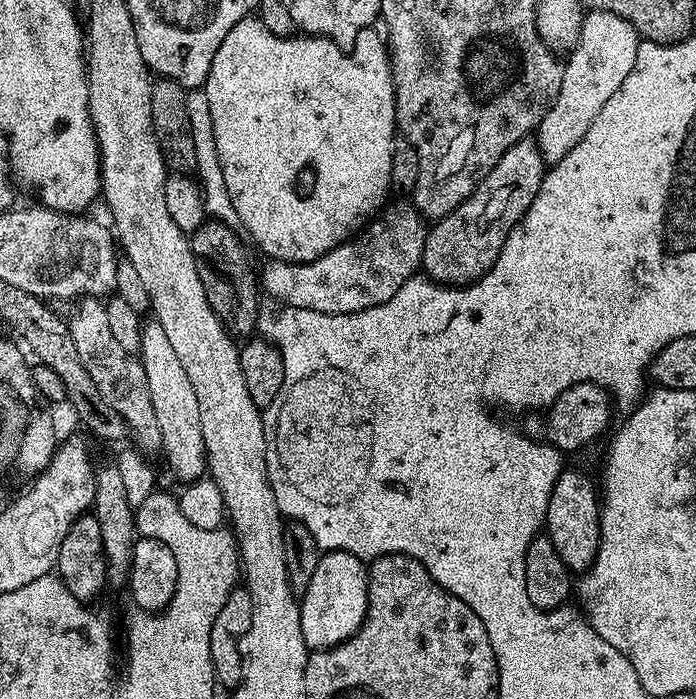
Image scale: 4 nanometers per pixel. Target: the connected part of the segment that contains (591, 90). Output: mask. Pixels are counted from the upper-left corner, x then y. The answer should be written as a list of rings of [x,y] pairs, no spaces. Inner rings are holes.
[[[589,11],[585,15],[578,42],[563,61],[564,73],[558,98],[554,98],[534,136],[545,165],[558,163],[570,154],[570,150],[574,150],[574,146],[578,146],[578,142],[582,142],[586,130],[590,130],[594,118],[598,118],[602,111],[602,106],[610,102],[614,90],[618,90],[618,86],[626,82],[626,74],[634,70],[634,58],[641,39],[634,26],[630,26],[626,18],[618,18],[618,14]]]

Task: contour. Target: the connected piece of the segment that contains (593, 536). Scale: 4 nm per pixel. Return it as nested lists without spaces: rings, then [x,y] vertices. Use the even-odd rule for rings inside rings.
[[[565,470],[560,473],[558,482],[554,482],[554,490],[550,494],[546,534],[554,542],[554,550],[558,550],[562,562],[566,562],[566,566],[573,573],[587,572],[598,554],[601,503],[597,485],[595,488],[591,478],[584,472]]]

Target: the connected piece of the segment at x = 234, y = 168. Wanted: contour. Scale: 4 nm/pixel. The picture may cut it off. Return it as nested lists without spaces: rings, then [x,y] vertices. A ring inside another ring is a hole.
[[[245,18],[245,19],[243,19],[243,20],[239,20],[239,22],[238,22],[238,23],[236,23],[236,25],[235,25],[235,26],[234,26],[234,30],[230,30],[230,34],[226,34],[226,38],[222,38],[222,46],[218,46],[218,54],[214,54],[214,62],[210,62],[210,74],[209,74],[209,75],[208,75],[208,77],[207,77],[207,78],[206,78],[206,82],[205,82],[205,83],[204,83],[204,87],[203,87],[203,89],[202,89],[202,91],[203,91],[203,94],[204,94],[204,97],[205,97],[205,98],[206,98],[206,99],[207,99],[207,100],[208,100],[208,105],[209,105],[209,106],[210,106],[210,118],[211,118],[211,119],[212,119],[212,125],[213,125],[213,126],[214,126],[214,142],[215,142],[215,143],[216,143],[216,149],[217,149],[217,150],[218,150],[218,162],[219,162],[219,163],[220,163],[220,165],[221,165],[221,166],[222,166],[222,178],[226,178],[226,190],[227,190],[227,191],[228,191],[228,193],[229,193],[229,194],[230,194],[230,198],[231,198],[231,199],[232,199],[232,205],[233,205],[233,206],[234,206],[234,210],[235,210],[235,211],[236,211],[236,220],[237,220],[237,221],[238,221],[238,224],[241,224],[241,226],[242,226],[242,227],[244,227],[244,228],[245,228],[245,230],[246,230],[246,231],[248,231],[248,236],[249,236],[249,237],[248,237],[248,236],[247,236],[247,239],[248,239],[248,240],[249,240],[249,241],[251,241],[251,240],[250,240],[250,239],[252,239],[252,240],[253,240],[253,242],[254,242],[254,243],[256,243],[256,244],[257,244],[257,246],[258,246],[258,247],[260,247],[260,248],[261,248],[261,250],[262,250],[262,251],[264,251],[264,252],[265,252],[265,254],[266,254],[266,255],[265,255],[265,257],[268,257],[268,258],[271,258],[271,259],[274,259],[274,260],[285,260],[285,261],[286,261],[286,262],[298,262],[298,263],[299,263],[299,264],[309,264],[309,262],[310,262],[310,261],[311,261],[311,260],[317,260],[317,259],[318,259],[318,258],[319,258],[319,257],[320,257],[320,256],[324,256],[324,255],[326,255],[326,253],[328,253],[328,251],[330,251],[330,250],[331,250],[331,248],[336,248],[336,247],[337,247],[337,246],[339,246],[339,245],[340,245],[340,244],[345,244],[345,243],[346,243],[346,241],[348,241],[348,240],[350,240],[350,239],[352,239],[352,237],[353,237],[353,236],[355,236],[355,235],[356,235],[356,233],[357,233],[357,232],[359,232],[359,231],[360,231],[360,229],[361,229],[361,228],[363,228],[363,227],[364,227],[364,225],[365,225],[365,224],[367,224],[367,223],[368,223],[368,221],[369,221],[369,220],[371,220],[371,219],[372,219],[372,217],[373,217],[373,216],[375,216],[375,215],[377,215],[377,213],[379,213],[379,212],[380,212],[380,211],[381,211],[381,209],[383,209],[383,208],[384,208],[384,207],[385,207],[385,204],[386,204],[386,201],[387,201],[387,200],[388,200],[388,199],[389,199],[389,197],[388,197],[388,198],[387,198],[387,196],[390,196],[390,189],[391,189],[391,187],[392,187],[392,183],[391,183],[391,182],[390,182],[390,154],[391,154],[391,153],[392,153],[392,141],[393,141],[393,140],[395,140],[395,139],[397,139],[397,136],[398,136],[398,129],[397,129],[397,127],[396,127],[396,86],[395,86],[395,84],[393,84],[393,83],[392,83],[392,65],[391,65],[391,63],[390,63],[390,53],[389,53],[389,51],[388,51],[388,45],[387,45],[387,43],[386,43],[386,40],[385,40],[385,37],[384,37],[384,36],[383,36],[383,35],[381,35],[381,33],[380,33],[380,32],[379,32],[379,31],[377,31],[377,32],[378,32],[378,33],[376,33],[376,31],[377,31],[377,29],[376,29],[376,28],[375,28],[375,27],[370,27],[370,28],[363,28],[363,30],[362,30],[362,31],[360,31],[360,33],[359,33],[359,34],[358,34],[358,38],[357,38],[357,39],[356,39],[356,42],[355,42],[355,45],[354,45],[354,47],[353,47],[353,48],[352,48],[352,49],[351,49],[351,52],[352,52],[352,51],[353,51],[353,52],[352,52],[352,56],[347,56],[347,54],[346,54],[346,53],[344,53],[344,52],[347,52],[347,51],[345,51],[345,49],[344,49],[344,48],[343,48],[343,47],[341,47],[341,45],[338,45],[338,44],[336,44],[336,43],[335,43],[335,42],[333,42],[333,40],[328,40],[328,39],[327,39],[327,38],[326,38],[326,37],[325,37],[325,36],[310,36],[310,35],[307,35],[307,34],[297,34],[297,35],[294,35],[294,36],[279,36],[279,35],[278,35],[278,34],[270,34],[270,30],[266,30],[266,26],[262,26],[262,22],[261,22],[261,21],[260,21],[260,19],[259,19],[259,18]]]

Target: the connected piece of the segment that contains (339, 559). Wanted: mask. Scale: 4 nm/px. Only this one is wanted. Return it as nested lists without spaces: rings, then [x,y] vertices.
[[[325,551],[315,567],[314,576],[306,586],[300,601],[300,621],[302,622],[302,638],[309,650],[332,648],[343,640],[349,640],[364,625],[368,613],[368,569],[365,561],[349,552]]]

